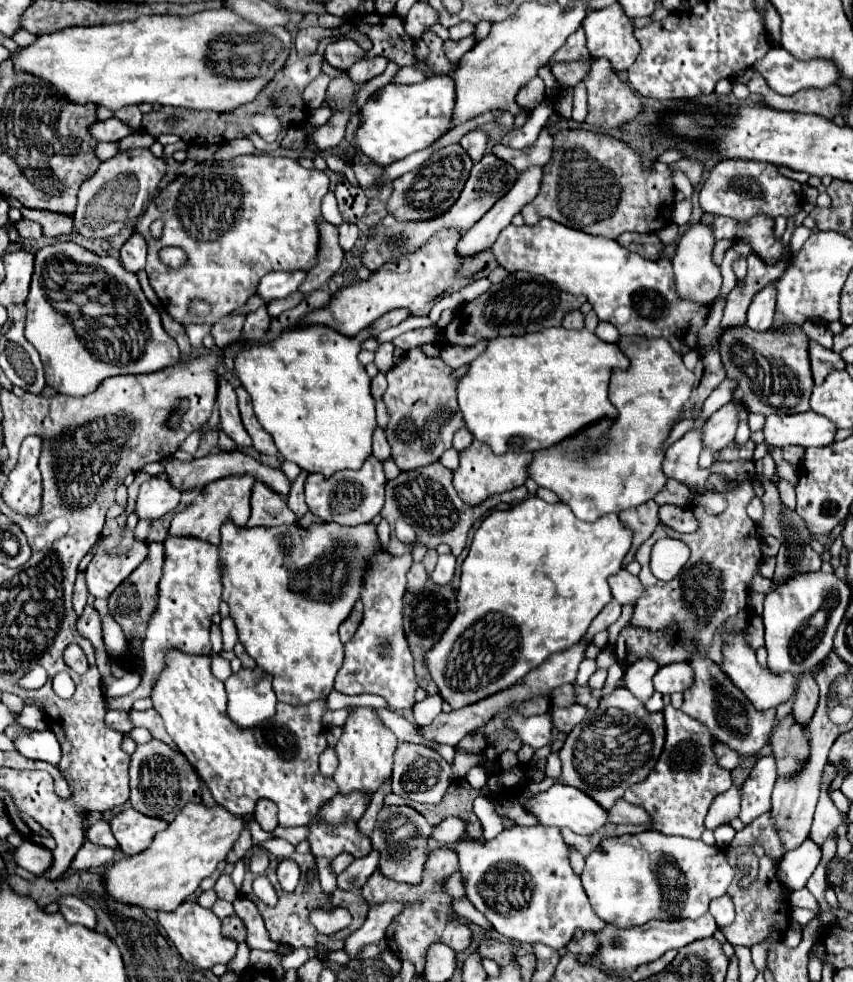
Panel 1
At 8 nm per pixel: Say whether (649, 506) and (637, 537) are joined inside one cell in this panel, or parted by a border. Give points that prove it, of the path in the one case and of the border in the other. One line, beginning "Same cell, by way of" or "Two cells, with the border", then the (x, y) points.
Same cell, by way of (641, 535)

